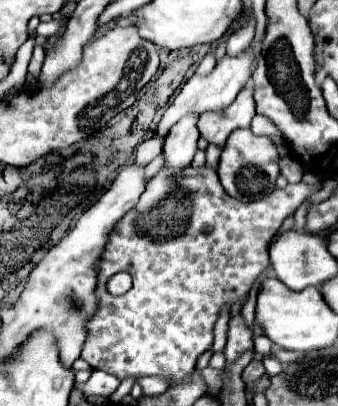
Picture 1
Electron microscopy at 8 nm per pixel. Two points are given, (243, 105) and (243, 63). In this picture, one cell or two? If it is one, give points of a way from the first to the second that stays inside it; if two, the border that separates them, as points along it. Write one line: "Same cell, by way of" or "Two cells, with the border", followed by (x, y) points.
Two cells, with the border (199, 116), (206, 112), (220, 112), (221, 109), (225, 109), (237, 98), (239, 91), (249, 84)

